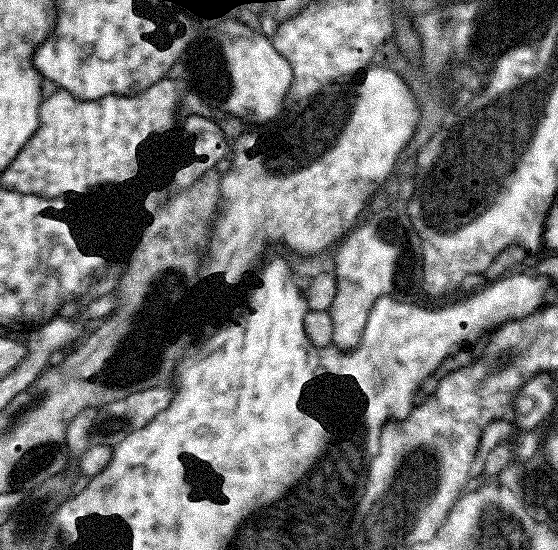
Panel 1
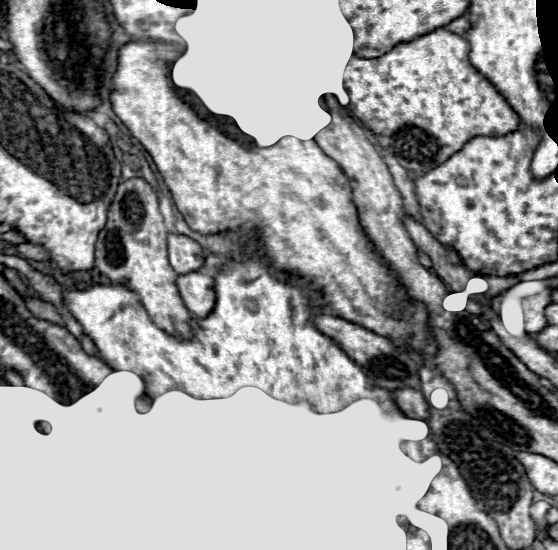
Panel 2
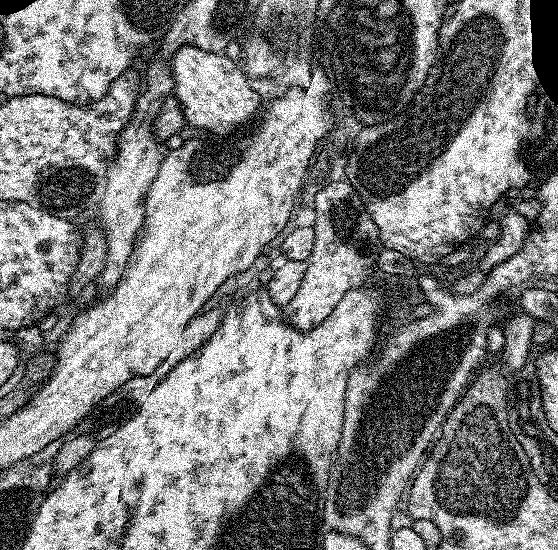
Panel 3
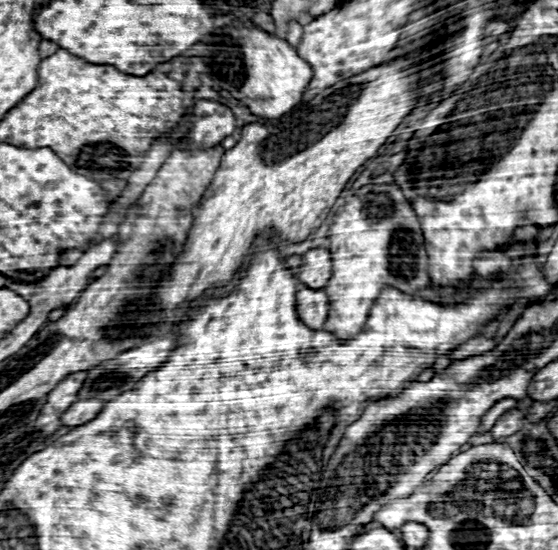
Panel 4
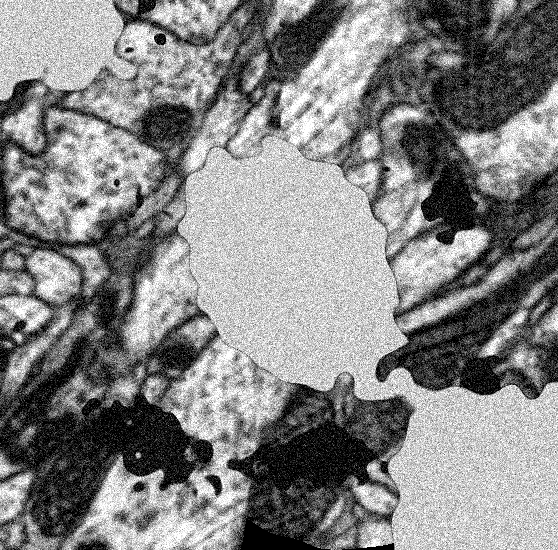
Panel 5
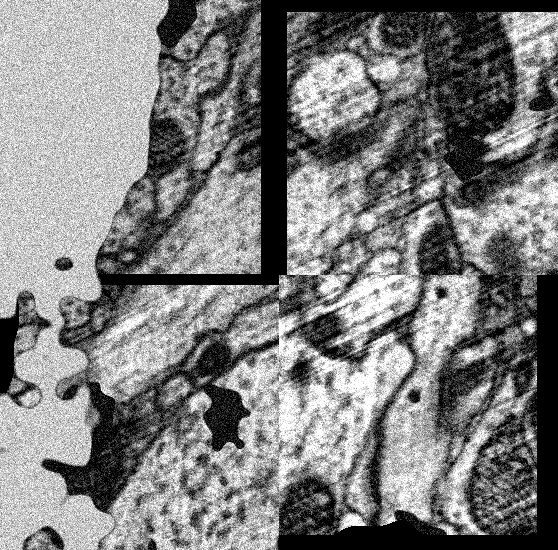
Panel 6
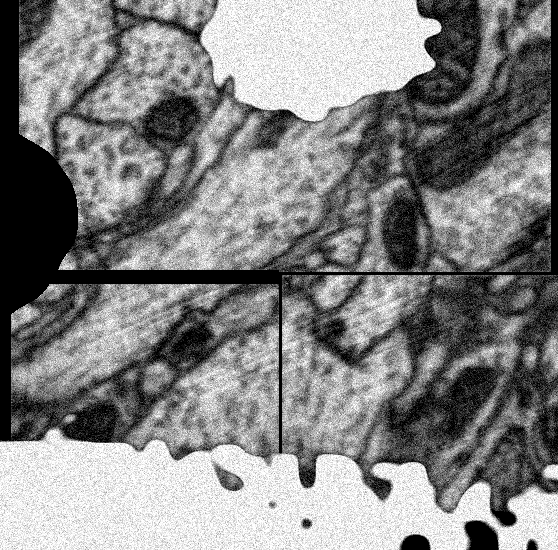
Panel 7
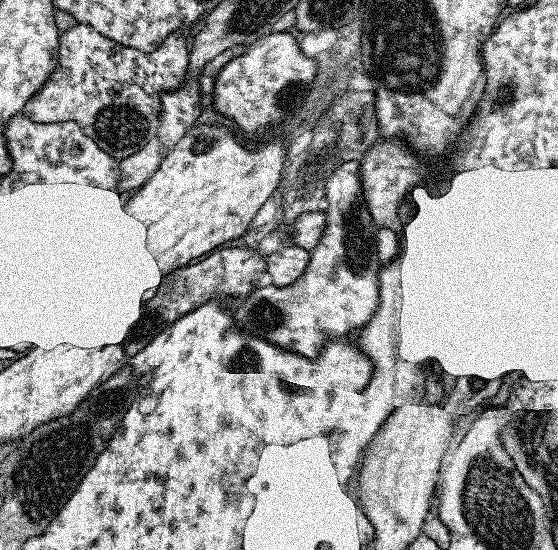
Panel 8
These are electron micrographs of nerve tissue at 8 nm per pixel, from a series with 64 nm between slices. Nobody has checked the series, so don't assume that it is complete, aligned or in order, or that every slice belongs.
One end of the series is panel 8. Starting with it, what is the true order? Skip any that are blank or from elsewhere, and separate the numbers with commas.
8, 6, 7, 3, 5, 2, 4, 1

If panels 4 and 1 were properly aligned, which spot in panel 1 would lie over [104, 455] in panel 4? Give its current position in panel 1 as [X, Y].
[125, 500]

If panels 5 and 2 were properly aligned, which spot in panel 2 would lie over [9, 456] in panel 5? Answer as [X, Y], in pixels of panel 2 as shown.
[554, 445]

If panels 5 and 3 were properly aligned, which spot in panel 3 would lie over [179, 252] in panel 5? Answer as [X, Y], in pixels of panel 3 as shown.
[116, 325]

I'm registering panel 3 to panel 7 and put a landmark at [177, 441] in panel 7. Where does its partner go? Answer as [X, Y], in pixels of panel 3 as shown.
[97, 498]

